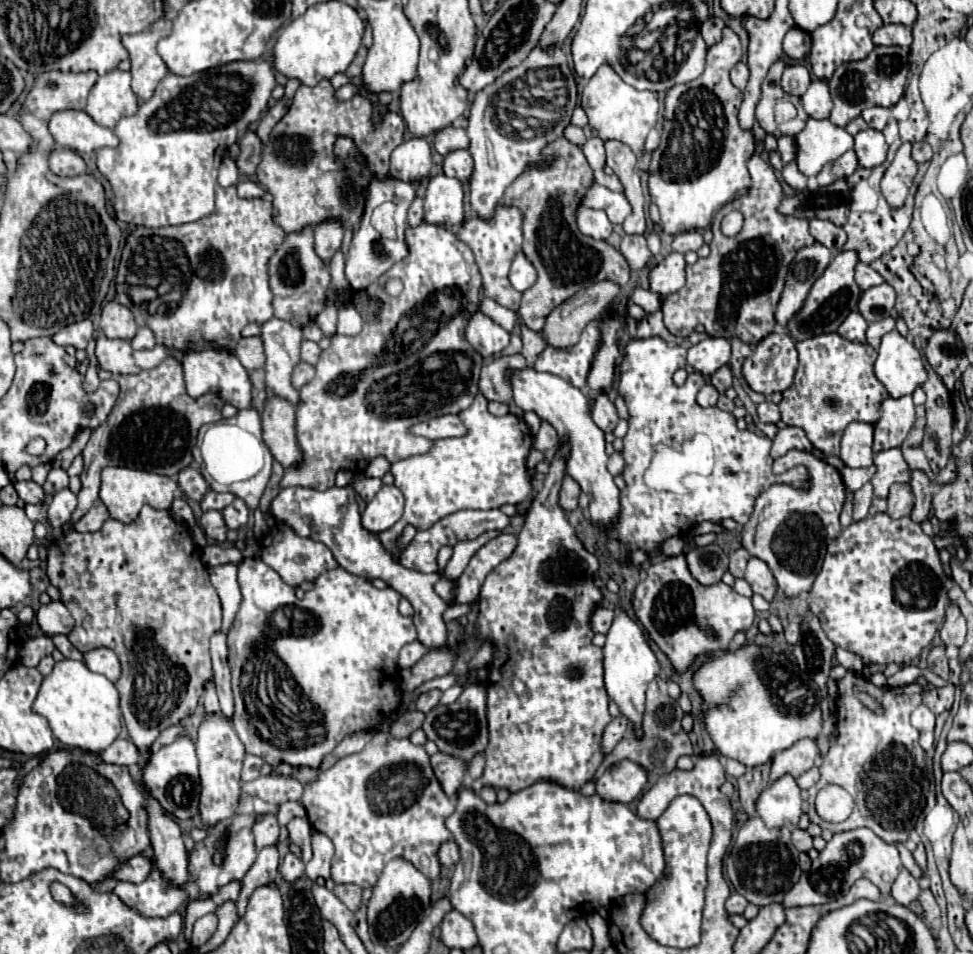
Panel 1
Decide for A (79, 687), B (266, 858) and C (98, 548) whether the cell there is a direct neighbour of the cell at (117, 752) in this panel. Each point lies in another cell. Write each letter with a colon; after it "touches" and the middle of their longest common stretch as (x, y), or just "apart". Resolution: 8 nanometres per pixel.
A: touches (109, 745)
B: apart
C: touches (137, 750)

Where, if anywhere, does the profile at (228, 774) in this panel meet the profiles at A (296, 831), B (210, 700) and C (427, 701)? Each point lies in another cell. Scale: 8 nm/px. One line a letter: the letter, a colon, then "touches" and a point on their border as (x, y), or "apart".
A: apart
B: touches (213, 711)
C: apart

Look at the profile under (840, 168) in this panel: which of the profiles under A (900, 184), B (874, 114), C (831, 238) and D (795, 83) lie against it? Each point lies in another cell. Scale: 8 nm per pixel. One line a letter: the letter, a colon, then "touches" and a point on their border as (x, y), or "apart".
A: apart
B: apart
C: apart
D: apart

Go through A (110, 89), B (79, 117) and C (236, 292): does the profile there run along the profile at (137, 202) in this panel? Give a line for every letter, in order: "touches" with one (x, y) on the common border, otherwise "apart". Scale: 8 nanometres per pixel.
A: touches (127, 116)
B: touches (114, 146)
C: touches (184, 222)

